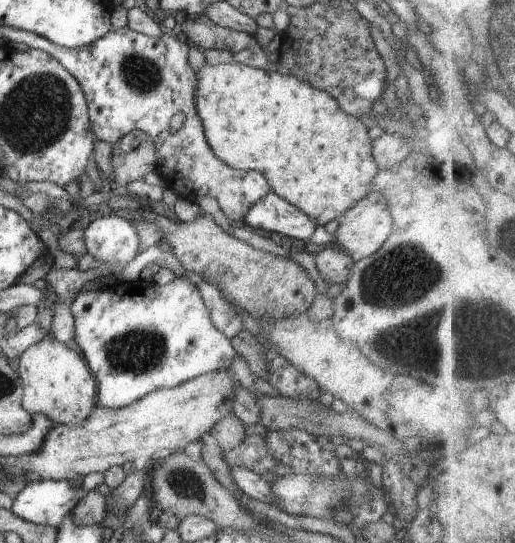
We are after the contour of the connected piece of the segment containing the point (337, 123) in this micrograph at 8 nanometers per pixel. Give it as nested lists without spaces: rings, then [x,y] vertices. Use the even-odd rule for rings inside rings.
[[[233,62],[221,65],[206,63],[197,71],[195,109],[215,157],[233,169],[262,173],[269,181],[271,191],[311,217],[316,227],[339,219],[347,209],[351,209],[351,205],[355,205],[355,201],[367,197],[369,185],[380,171],[372,157],[368,128],[360,118],[343,112],[328,93],[293,76]]]

